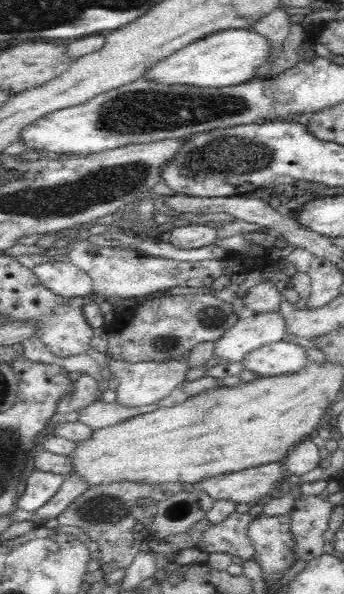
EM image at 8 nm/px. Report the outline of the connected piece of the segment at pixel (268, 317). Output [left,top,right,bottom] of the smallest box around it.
[212,312,286,363]

